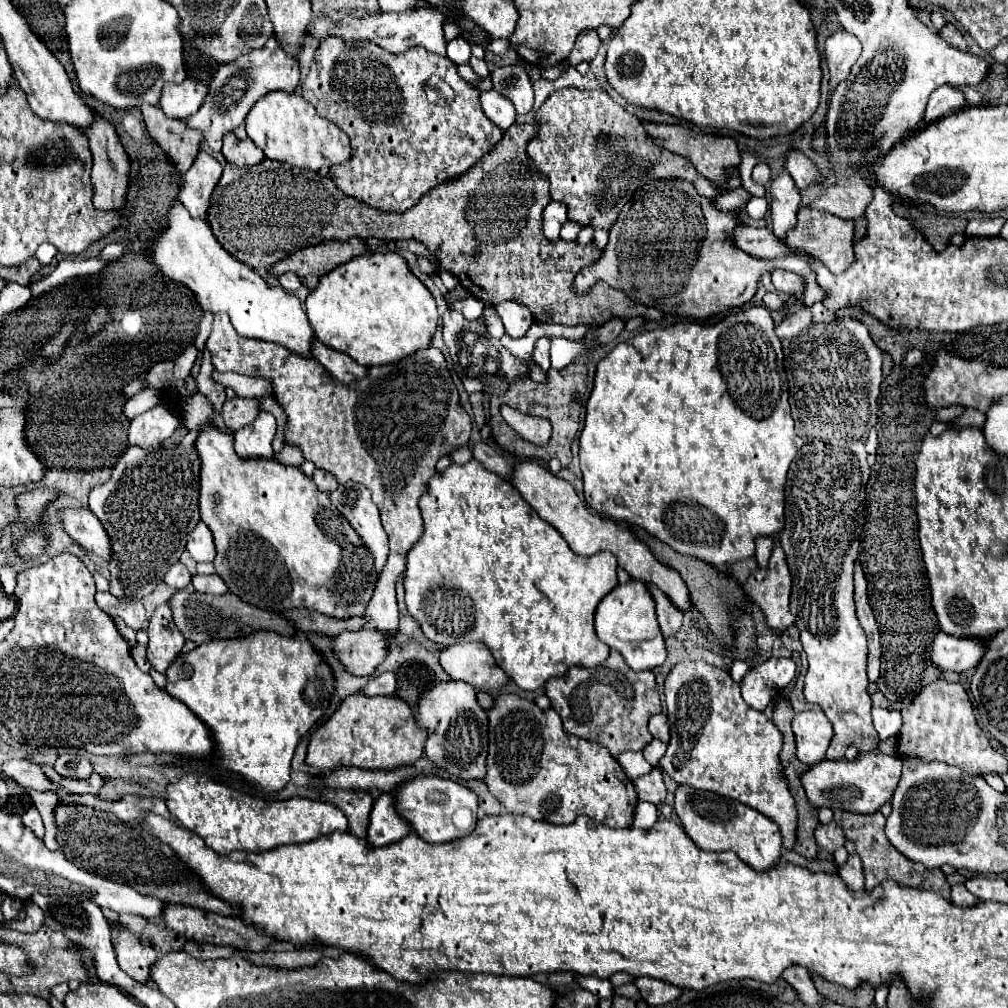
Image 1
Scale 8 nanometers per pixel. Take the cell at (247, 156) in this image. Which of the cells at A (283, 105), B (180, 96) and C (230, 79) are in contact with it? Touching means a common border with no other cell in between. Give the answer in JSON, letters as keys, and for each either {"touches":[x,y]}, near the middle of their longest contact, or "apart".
{"A":{"touches":[257,146]},"B":"apart","C":{"touches":[222,139]}}

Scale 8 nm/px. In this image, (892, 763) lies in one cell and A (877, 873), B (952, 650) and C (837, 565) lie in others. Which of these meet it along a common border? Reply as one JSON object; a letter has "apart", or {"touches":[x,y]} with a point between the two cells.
{"A":{"touches":[855,812]},"B":"apart","C":{"touches":[868,750]}}

